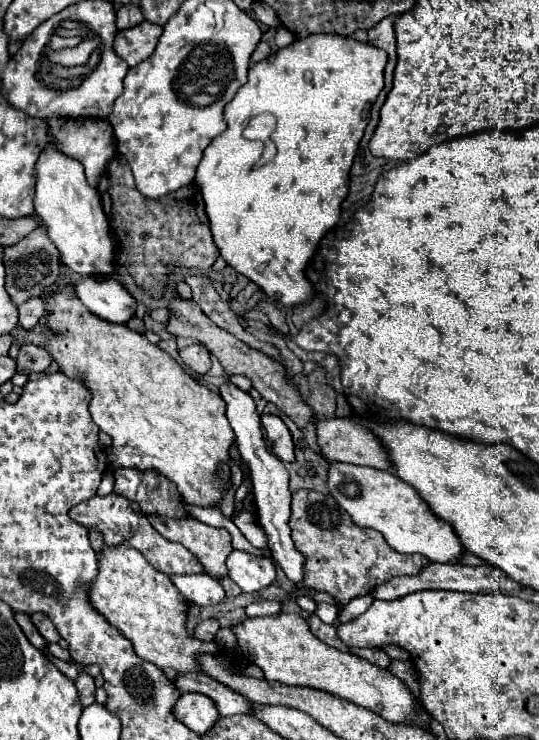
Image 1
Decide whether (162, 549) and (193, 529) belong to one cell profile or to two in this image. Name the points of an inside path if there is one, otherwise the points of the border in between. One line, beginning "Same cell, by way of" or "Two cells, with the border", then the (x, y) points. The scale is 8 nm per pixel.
Two cells, with the border (147, 515), (148, 522), (166, 540), (179, 542), (184, 548), (190, 550), (198, 558), (200, 564), (204, 565), (207, 573)

